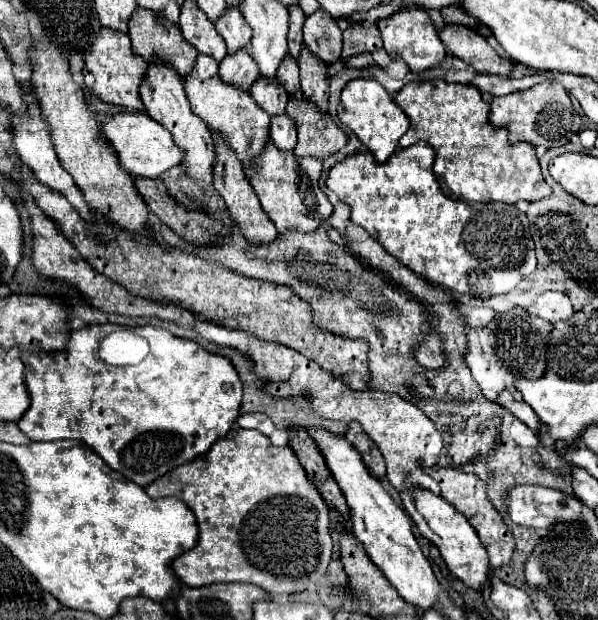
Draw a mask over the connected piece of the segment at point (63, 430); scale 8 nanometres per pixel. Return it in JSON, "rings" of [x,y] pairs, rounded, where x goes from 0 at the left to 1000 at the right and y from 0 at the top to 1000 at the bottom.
{"rings":[[[144,524],[137,531],[120,531],[117,534],[117,547],[114,547],[114,556],[104,563],[104,566],[90,566],[90,569],[64,569],[60,579],[47,579],[43,582],[43,602],[40,602],[40,611],[43,611],[43,624],[47,624],[47,634],[50,634],[50,644],[54,644],[54,653],[50,660],[37,669],[37,676],[30,679],[30,689],[33,695],[54,708],[54,711],[94,711],[94,708],[127,708],[127,711],[137,711],[144,715],[151,724],[157,724],[191,760],[204,763],[211,773],[224,776],[227,782],[234,785],[244,785],[251,782],[258,773],[278,766],[281,760],[321,744],[324,737],[331,737],[334,731],[344,731],[355,715],[361,715],[365,708],[371,708],[391,685],[391,679],[398,676],[401,669],[401,647],[405,647],[405,615],[391,595],[391,589],[385,585],[381,576],[371,576],[371,573],[361,573],[361,569],[348,569],[341,560],[334,560],[331,553],[324,550],[311,550],[311,547],[298,547],[291,544],[284,534],[278,531],[268,531],[268,527],[254,527],[254,524],[244,524],[237,527],[237,544],[244,544],[244,550],[251,553],[251,573],[234,585],[234,589],[224,589],[224,592],[187,592],[187,589],[177,589],[164,579],[164,556],[167,550],[174,547],[174,524]]]}

